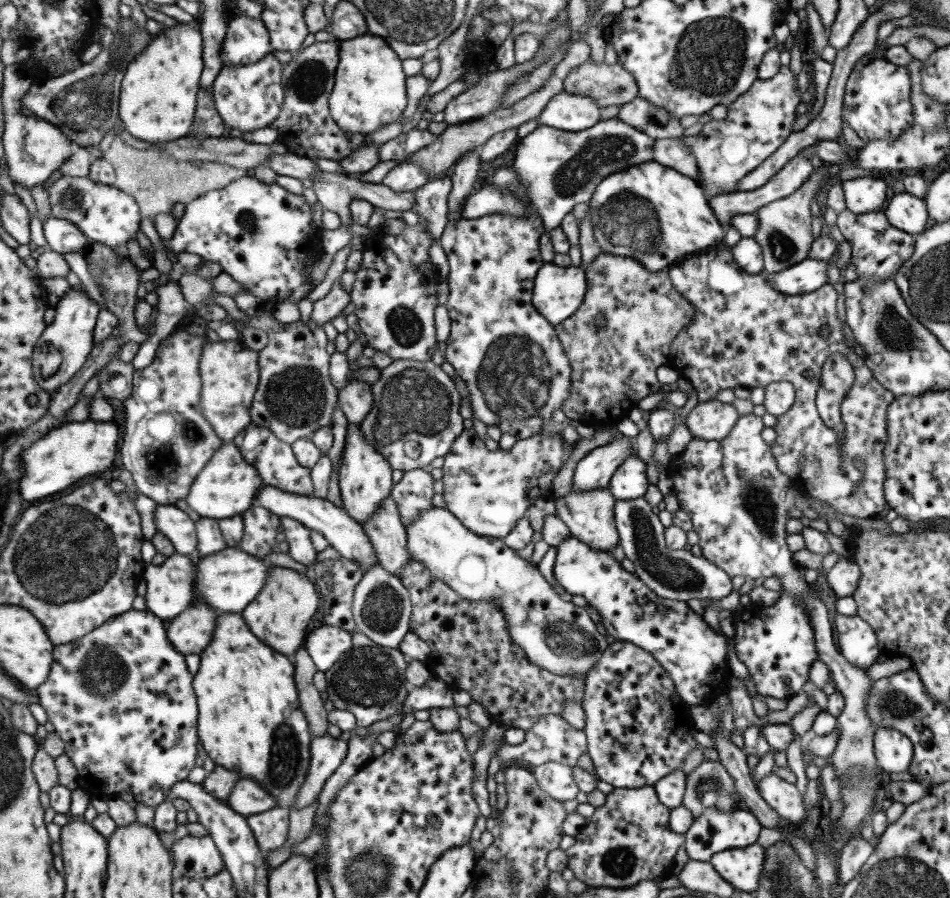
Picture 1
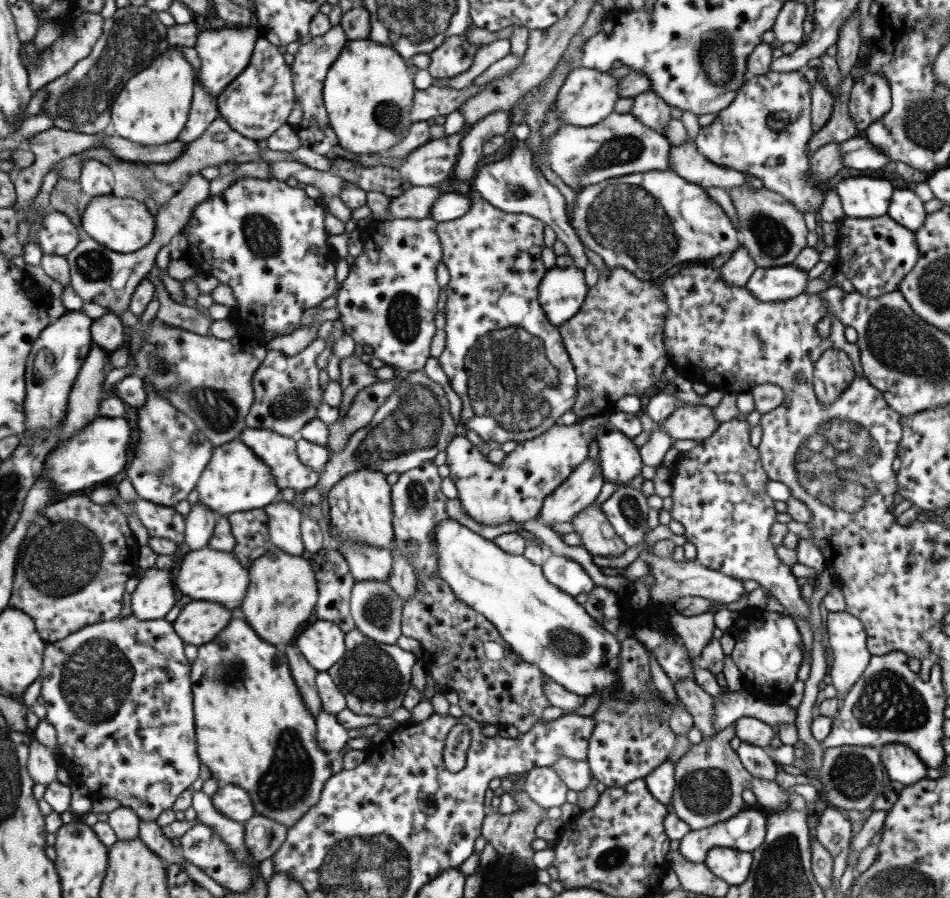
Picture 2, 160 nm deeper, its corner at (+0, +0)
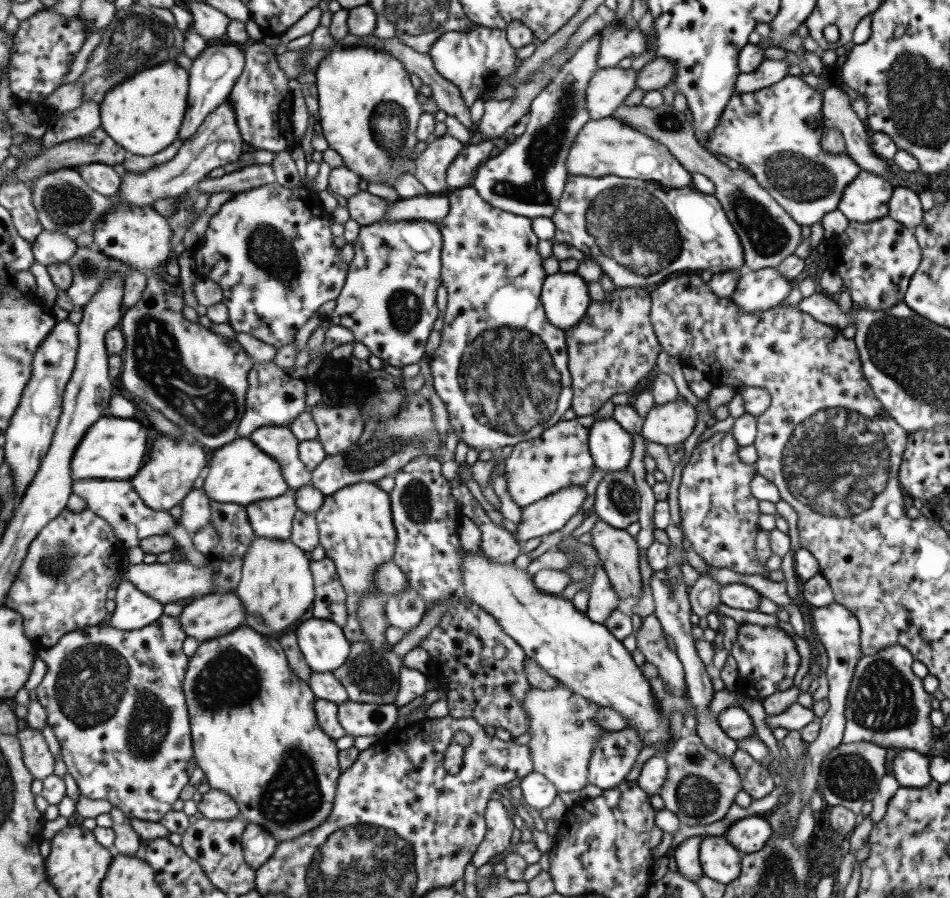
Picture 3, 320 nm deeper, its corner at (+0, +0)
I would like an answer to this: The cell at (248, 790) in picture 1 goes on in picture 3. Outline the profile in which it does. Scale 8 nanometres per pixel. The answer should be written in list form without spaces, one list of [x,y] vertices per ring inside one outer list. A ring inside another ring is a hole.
[[[205,788],[201,800],[197,802],[199,815],[209,820],[224,821],[240,818],[236,802],[225,792]]]

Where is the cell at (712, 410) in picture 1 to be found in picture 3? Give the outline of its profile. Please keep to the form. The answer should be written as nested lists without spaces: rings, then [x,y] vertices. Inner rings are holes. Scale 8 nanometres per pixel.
[[[681,398],[653,405],[641,418],[640,435],[644,440],[669,446],[683,442],[697,422],[693,405]]]

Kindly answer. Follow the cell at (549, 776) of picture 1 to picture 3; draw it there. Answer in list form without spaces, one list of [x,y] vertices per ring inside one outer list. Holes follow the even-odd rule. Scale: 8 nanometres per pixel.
[[[531,771],[527,776],[518,779],[519,790],[523,804],[532,812],[549,806],[555,798],[557,791],[542,774]]]

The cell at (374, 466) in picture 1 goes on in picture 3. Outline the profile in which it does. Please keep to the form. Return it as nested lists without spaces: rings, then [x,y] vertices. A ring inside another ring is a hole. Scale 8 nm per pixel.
[[[375,481],[355,482],[324,496],[323,504],[314,513],[314,518],[319,545],[323,547],[325,557],[333,561],[339,583],[345,591],[348,613],[342,633],[350,644],[366,642],[356,610],[366,594],[376,592],[373,586],[375,571],[393,557],[396,533],[392,524],[389,495],[379,489]]]

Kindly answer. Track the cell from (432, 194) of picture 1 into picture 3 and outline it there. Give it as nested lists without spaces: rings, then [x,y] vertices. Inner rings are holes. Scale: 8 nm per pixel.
[[[357,191],[355,195],[346,199],[349,216],[360,226],[367,226],[383,220],[387,207],[396,200],[383,200],[367,191]]]

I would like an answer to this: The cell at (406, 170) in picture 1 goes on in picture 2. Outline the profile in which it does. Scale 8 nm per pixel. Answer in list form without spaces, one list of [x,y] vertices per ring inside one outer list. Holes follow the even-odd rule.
[[[464,123],[460,132],[430,139],[412,150],[397,168],[399,178],[405,179],[411,187],[433,186],[450,178],[460,153],[460,140],[469,125]]]

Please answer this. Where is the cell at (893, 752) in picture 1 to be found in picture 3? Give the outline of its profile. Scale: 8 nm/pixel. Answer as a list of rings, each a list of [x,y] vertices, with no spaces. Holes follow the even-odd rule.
[[[911,749],[891,752],[888,766],[900,787],[919,789],[927,787],[932,780],[928,773],[930,757]]]

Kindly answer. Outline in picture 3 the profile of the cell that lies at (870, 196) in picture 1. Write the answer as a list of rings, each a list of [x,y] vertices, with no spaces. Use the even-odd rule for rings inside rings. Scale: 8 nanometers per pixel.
[[[860,171],[843,189],[836,209],[848,221],[871,222],[888,214],[892,188],[887,179]]]

